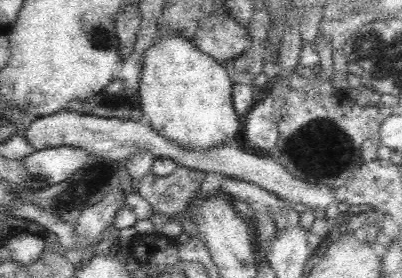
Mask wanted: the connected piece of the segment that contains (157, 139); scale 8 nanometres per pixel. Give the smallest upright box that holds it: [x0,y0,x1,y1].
[27,111,339,209]

